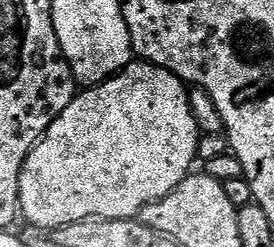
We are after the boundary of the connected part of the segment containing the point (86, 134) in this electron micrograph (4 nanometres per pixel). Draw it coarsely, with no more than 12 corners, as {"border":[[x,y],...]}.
{"border":[[133,61],[28,154],[23,218],[135,219],[193,170],[184,80]]}

